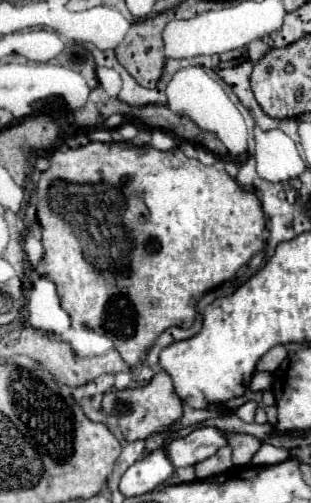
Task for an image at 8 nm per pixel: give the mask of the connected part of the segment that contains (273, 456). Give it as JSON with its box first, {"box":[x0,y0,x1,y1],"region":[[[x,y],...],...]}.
{"box":[249,443,289,467],"region":[[[263,443],[261,449],[259,449],[259,453],[254,455],[249,465],[257,467],[273,465],[273,463],[279,463],[279,461],[283,461],[287,457],[289,457],[289,453],[285,449],[277,449],[277,447],[269,445],[269,443]]]}

